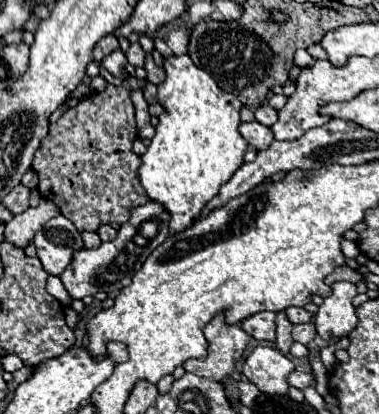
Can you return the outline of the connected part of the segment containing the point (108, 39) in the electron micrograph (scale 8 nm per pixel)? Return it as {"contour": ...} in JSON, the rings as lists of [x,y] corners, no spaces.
{"contour":[[[113,34],[101,38],[101,40],[95,44],[95,50],[93,50],[93,58],[95,58],[95,62],[101,62],[107,54],[115,52],[117,48],[119,48],[119,42],[117,42],[117,38],[115,38]]]}

